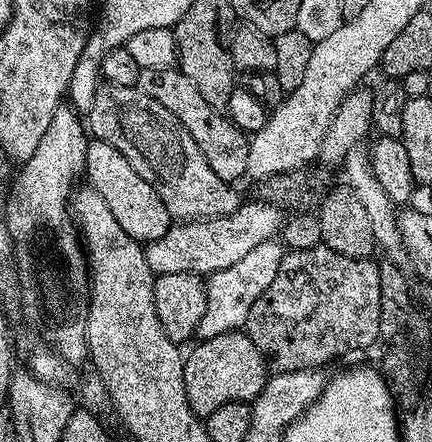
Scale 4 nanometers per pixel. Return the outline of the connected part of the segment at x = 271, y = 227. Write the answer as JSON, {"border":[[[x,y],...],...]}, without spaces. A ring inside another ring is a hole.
{"border":[[[260,200],[242,201],[235,212],[224,218],[199,218],[191,222],[178,221],[159,240],[145,246],[145,259],[154,276],[171,272],[191,272],[208,276],[223,268],[231,268],[257,245],[274,241],[283,225],[279,206]]]}

